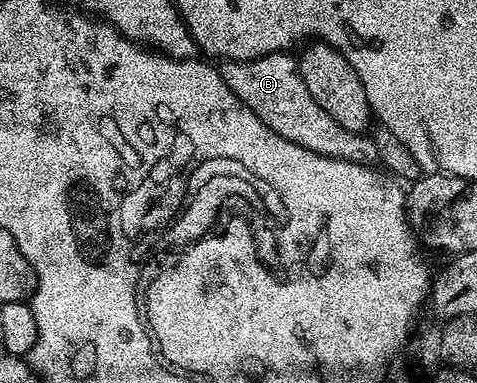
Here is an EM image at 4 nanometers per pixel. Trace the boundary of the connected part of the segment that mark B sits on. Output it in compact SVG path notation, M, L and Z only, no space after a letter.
M285 51L269 52L255 60L223 60L217 65L220 78L268 130L276 130L280 138L288 138L288 142L296 142L296 146L304 146L304 150L312 150L316 154L324 154L328 158L340 158L344 162L356 162L371 166L379 163L376 146L369 135L344 130L336 118L329 116L312 94L308 94L308 86L304 86L304 78L298 73L298 61L292 55L285 56Z

